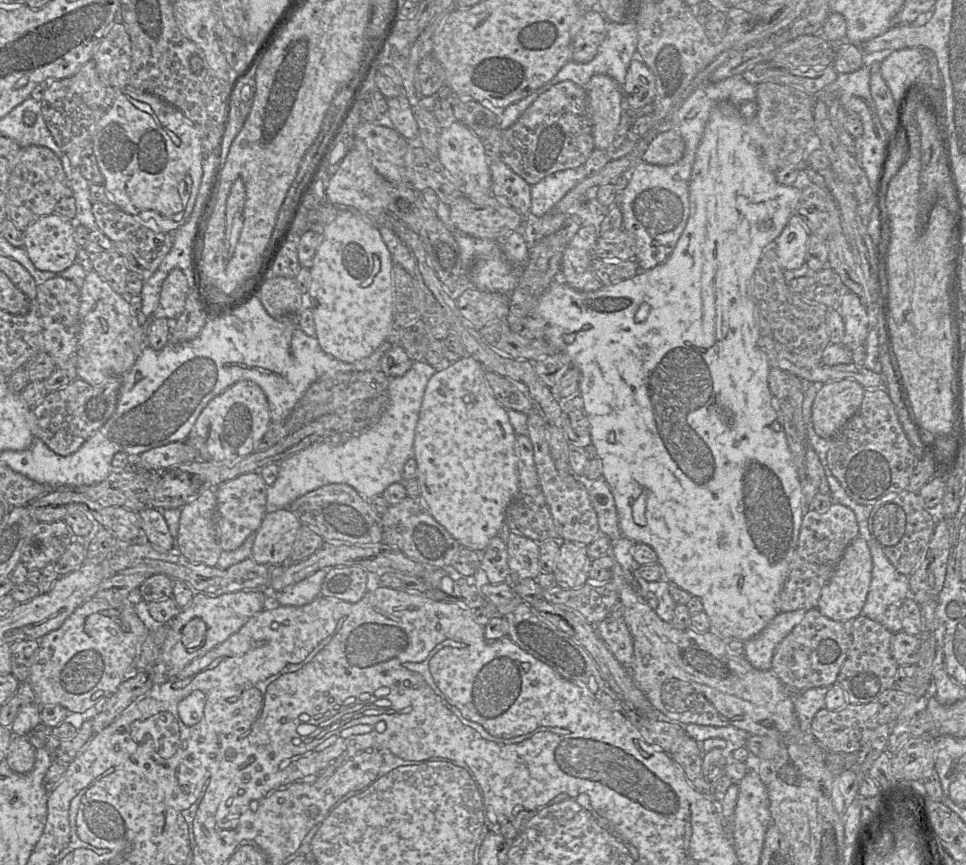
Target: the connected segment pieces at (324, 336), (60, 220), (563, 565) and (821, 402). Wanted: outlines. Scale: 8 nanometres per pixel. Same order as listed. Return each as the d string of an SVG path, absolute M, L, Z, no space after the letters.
M340 210L337 217L323 227L322 241L310 268L310 285L306 305L311 308L316 338L328 355L346 363L369 357L387 340L394 319L393 259L379 229L350 210Z
M52 213L39 218L23 231L23 247L38 270L59 273L76 262L80 247L75 241L75 224L73 220Z
M560 541L560 551L554 570L556 584L564 589L581 587L588 581L591 565L587 545Z
M854 380L824 383L812 405L812 424L823 439L832 439L859 410L864 388Z

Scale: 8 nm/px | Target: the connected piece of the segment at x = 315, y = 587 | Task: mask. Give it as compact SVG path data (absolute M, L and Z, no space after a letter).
M324 567L283 591L268 595L264 609L273 609L278 606L300 607L311 603L321 595L323 580L331 568L333 567Z

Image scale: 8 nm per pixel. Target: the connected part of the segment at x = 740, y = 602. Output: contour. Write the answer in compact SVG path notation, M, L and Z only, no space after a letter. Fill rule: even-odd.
M733 105L716 107L708 121L695 154L689 185L689 217L675 248L662 264L634 277L591 292L577 291L563 281L555 281L543 294L535 314L542 320L542 334L557 353L568 356L581 373L580 394L592 428L593 443L604 465L603 478L613 494L622 534L636 543L651 546L670 583L699 597L710 622L710 631L723 640L746 641L758 634L778 613L778 599L791 570L803 517L807 510L801 484L792 462L784 428L772 407L768 387L769 364L758 346L755 302L750 296L750 280L766 246L781 234L793 215L801 190L777 183L775 173L765 168L758 137L763 130L753 120L743 119Z

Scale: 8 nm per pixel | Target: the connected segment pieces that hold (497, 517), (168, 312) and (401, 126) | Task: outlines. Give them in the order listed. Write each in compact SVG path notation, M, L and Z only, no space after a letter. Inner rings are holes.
M469 355L453 362L447 369L436 372L429 380L424 393L414 440L414 457L417 461L417 479L421 488L421 496L435 520L463 547L483 552L489 541L499 534L507 509L519 490L518 467L515 456L515 436L509 423L506 410L494 399L485 380L485 368Z
M175 268L163 282L159 307L165 312L165 318L177 319L184 310L189 282L185 273Z
M405 94L387 98L388 109L384 114L389 124L405 139L419 137L419 128Z

